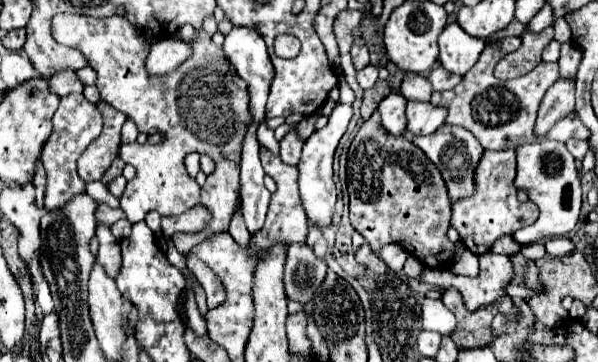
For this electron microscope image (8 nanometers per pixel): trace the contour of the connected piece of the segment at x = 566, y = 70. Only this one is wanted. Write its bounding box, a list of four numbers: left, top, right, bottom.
[559,43,581,77]

